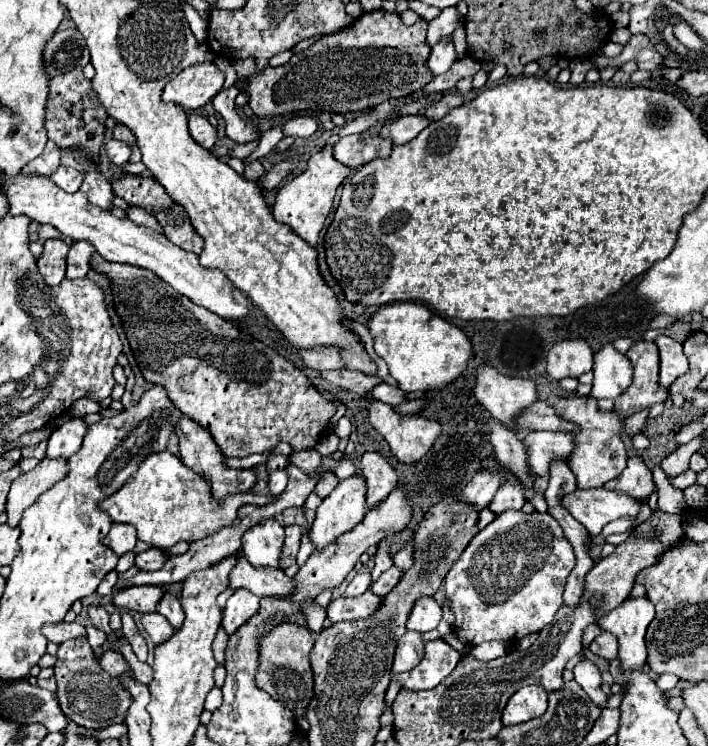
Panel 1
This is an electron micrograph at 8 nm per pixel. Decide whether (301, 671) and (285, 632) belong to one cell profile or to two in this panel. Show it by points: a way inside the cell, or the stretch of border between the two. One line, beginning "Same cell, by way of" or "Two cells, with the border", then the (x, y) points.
Same cell, by way of (293, 659)

